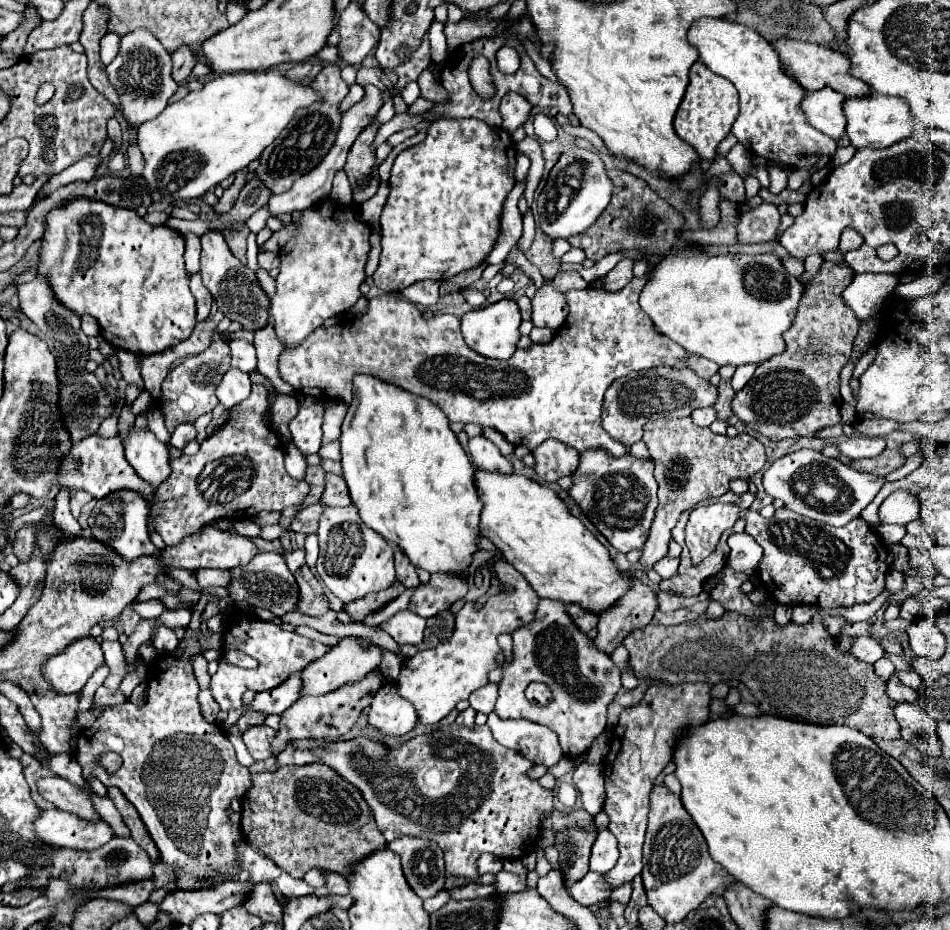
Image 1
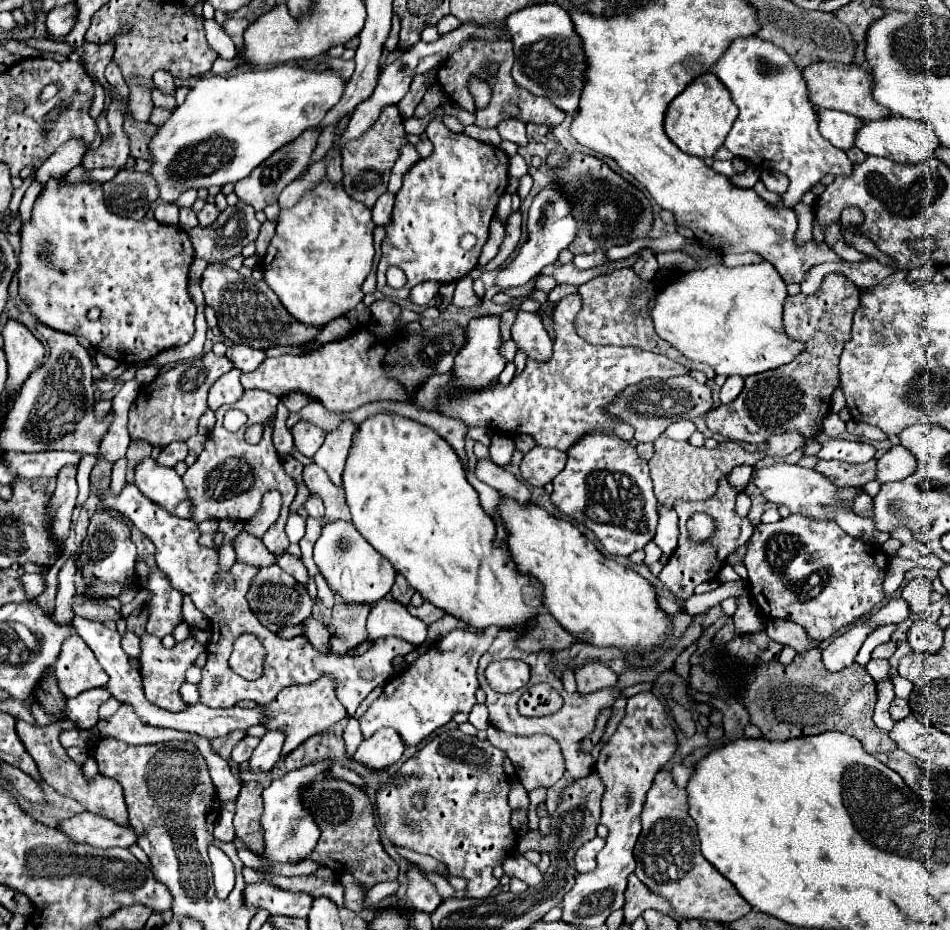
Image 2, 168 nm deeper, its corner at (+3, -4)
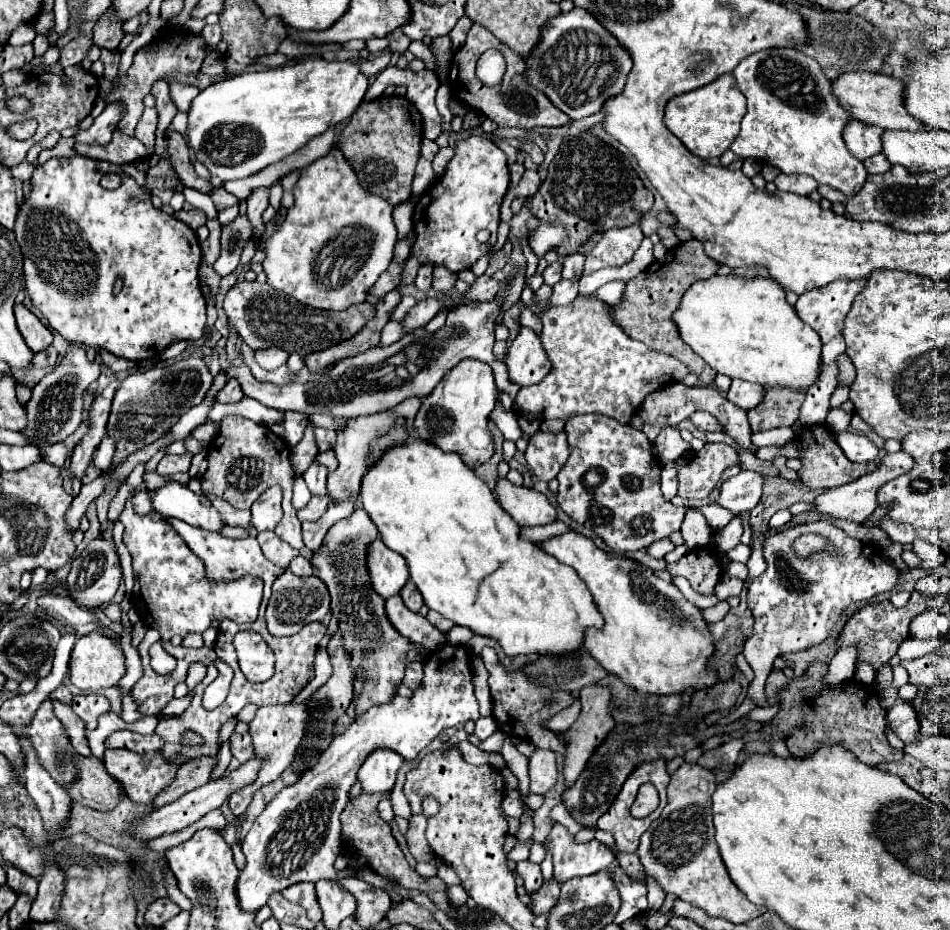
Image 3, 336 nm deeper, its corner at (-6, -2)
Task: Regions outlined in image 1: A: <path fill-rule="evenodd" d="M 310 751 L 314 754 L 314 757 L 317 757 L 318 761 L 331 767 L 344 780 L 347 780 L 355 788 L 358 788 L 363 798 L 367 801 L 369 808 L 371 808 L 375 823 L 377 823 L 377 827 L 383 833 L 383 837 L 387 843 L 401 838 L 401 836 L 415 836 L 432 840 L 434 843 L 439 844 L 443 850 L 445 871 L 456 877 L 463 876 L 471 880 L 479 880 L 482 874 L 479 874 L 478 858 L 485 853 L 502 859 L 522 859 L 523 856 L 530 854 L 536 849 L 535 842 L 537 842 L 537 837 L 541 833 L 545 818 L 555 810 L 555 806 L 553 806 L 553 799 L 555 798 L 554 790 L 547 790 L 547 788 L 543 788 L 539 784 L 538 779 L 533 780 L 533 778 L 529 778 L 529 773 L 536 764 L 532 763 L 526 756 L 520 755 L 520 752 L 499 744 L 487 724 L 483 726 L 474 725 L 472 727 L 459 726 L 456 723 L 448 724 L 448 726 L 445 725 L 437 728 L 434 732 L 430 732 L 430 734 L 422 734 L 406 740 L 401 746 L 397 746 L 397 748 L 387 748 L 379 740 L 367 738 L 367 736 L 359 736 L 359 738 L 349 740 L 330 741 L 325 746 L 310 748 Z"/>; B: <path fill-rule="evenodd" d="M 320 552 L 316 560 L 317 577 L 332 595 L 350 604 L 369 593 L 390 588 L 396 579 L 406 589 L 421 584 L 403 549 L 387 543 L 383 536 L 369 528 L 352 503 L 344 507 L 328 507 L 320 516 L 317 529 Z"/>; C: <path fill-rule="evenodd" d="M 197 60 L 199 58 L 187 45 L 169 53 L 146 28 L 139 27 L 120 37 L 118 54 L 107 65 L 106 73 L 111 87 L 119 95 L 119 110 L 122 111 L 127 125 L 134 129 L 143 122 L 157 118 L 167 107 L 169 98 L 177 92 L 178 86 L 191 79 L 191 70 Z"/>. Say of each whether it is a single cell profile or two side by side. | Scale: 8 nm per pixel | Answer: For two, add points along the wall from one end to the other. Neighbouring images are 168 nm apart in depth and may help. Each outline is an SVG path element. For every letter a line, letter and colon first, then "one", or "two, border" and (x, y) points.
A: one
B: two, border (394, 546), (393, 566), (396, 578)
C: two, border (172, 53), (171, 75), (180, 84)

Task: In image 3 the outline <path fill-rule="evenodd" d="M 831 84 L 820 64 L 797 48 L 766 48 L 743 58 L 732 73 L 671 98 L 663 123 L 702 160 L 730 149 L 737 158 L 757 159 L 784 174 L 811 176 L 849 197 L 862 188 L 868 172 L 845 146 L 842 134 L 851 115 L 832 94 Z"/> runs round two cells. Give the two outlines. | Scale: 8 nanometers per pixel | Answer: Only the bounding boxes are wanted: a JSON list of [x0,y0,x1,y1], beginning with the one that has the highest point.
[[730,47,868,197],[663,73,747,160]]

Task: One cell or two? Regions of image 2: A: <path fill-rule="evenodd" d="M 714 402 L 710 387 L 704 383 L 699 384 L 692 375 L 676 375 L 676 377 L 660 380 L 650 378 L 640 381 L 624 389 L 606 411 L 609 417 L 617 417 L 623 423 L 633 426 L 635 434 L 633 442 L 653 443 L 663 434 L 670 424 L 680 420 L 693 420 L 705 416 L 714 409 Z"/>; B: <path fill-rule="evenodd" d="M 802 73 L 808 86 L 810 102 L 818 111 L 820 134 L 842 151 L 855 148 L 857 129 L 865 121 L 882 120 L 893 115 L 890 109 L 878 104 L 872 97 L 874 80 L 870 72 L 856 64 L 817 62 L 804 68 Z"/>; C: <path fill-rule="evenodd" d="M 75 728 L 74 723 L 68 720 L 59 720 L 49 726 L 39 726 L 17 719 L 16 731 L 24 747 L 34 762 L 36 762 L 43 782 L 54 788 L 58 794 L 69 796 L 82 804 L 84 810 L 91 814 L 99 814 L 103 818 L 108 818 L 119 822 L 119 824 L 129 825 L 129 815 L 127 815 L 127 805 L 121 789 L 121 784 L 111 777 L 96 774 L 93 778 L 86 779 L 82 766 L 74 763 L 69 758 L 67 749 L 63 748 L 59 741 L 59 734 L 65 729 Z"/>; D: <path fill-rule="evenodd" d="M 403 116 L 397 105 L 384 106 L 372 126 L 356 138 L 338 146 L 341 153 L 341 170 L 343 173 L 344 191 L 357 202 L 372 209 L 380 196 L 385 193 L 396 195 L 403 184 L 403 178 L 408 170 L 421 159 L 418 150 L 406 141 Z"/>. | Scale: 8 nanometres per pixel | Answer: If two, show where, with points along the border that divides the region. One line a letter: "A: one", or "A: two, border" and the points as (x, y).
A: one
B: two, border (817, 109), (838, 109), (855, 115), (864, 121)
C: one
D: two, border (406, 142), (400, 149), (400, 153), (389, 173), (387, 192)

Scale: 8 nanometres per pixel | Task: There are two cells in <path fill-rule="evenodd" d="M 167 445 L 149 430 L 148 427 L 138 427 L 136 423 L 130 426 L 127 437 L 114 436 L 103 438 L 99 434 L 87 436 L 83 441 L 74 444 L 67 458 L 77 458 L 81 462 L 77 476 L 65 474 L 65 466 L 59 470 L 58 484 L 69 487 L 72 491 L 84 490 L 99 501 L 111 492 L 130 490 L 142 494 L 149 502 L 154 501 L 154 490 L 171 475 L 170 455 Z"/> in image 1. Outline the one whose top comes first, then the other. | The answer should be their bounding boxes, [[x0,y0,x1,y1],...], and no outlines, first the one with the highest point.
[[121,423,171,490],[58,434,154,502]]

